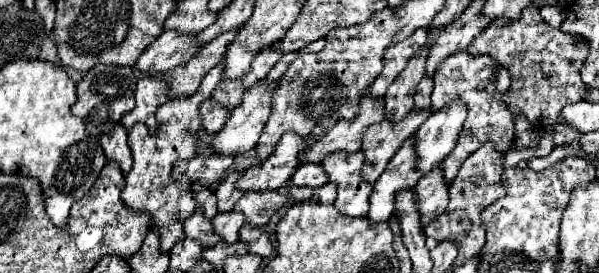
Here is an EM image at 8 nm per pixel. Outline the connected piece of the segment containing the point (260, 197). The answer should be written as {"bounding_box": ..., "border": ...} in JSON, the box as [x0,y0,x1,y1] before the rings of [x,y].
{"bounding_box":[234,192,286,226],"border":[[[244,192],[244,196],[234,204],[250,226],[266,226],[270,216],[286,204],[286,196],[278,192]]]}

